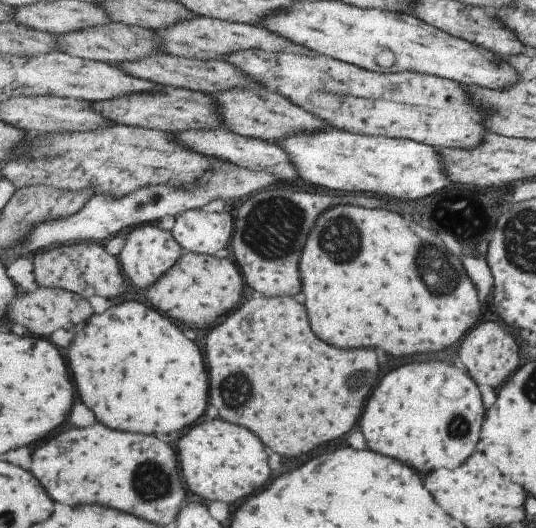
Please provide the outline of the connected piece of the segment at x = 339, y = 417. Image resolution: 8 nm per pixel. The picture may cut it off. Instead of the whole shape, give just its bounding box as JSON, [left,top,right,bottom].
[207,297,379,457]

